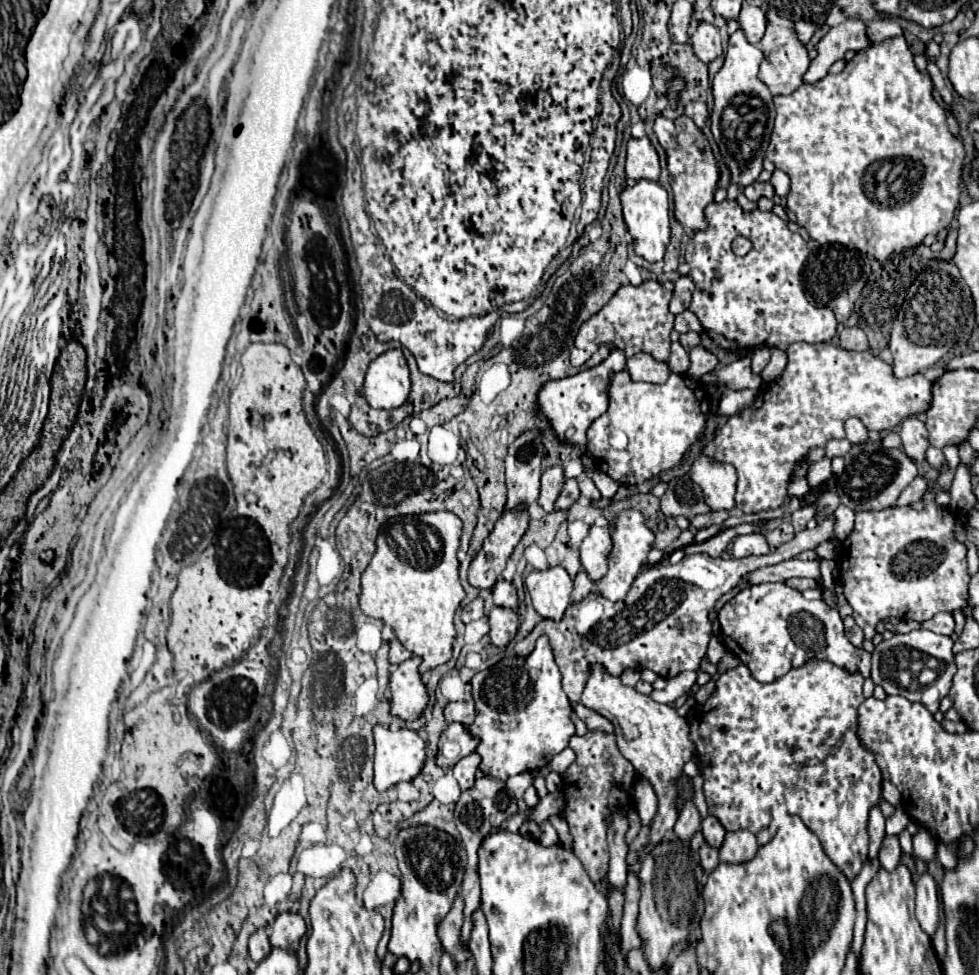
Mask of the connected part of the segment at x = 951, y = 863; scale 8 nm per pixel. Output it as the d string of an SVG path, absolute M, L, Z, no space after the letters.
M943 843L937 845L937 857L939 857L939 861L941 861L941 865L943 865L945 869L955 869L955 867L957 867L957 857L955 857L955 853L953 853L949 847L945 847Z

